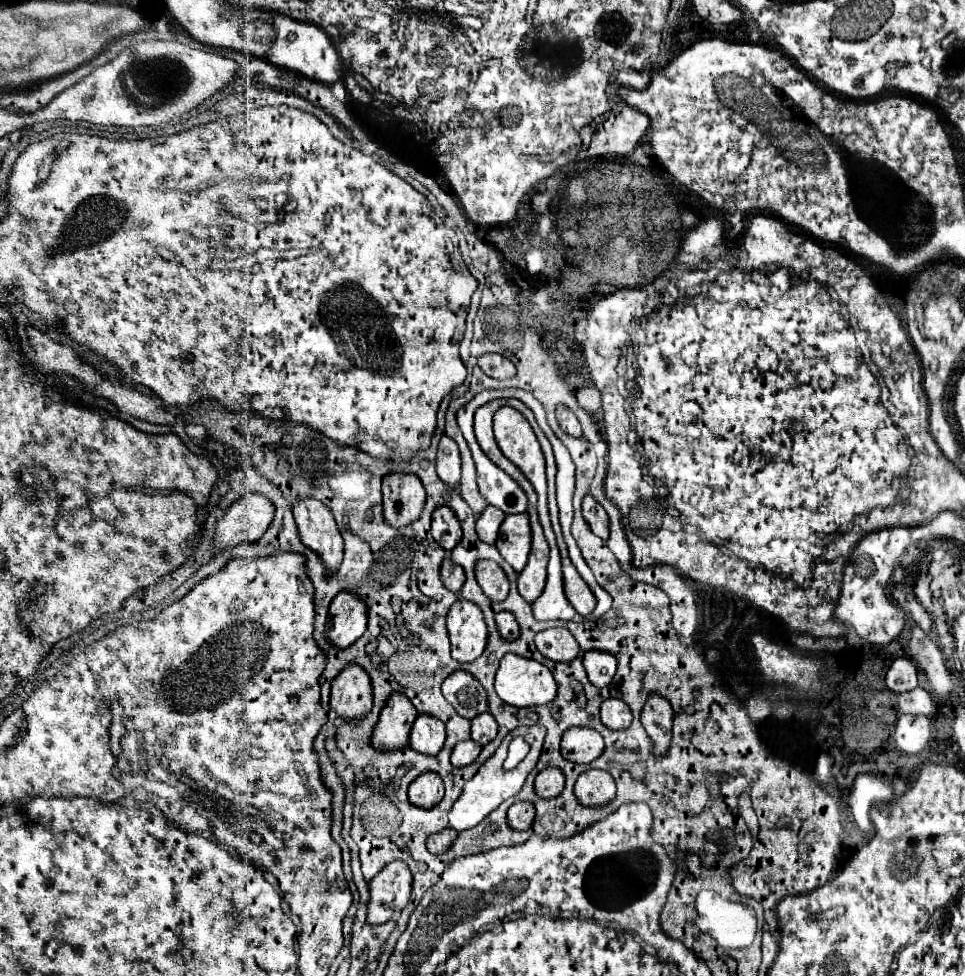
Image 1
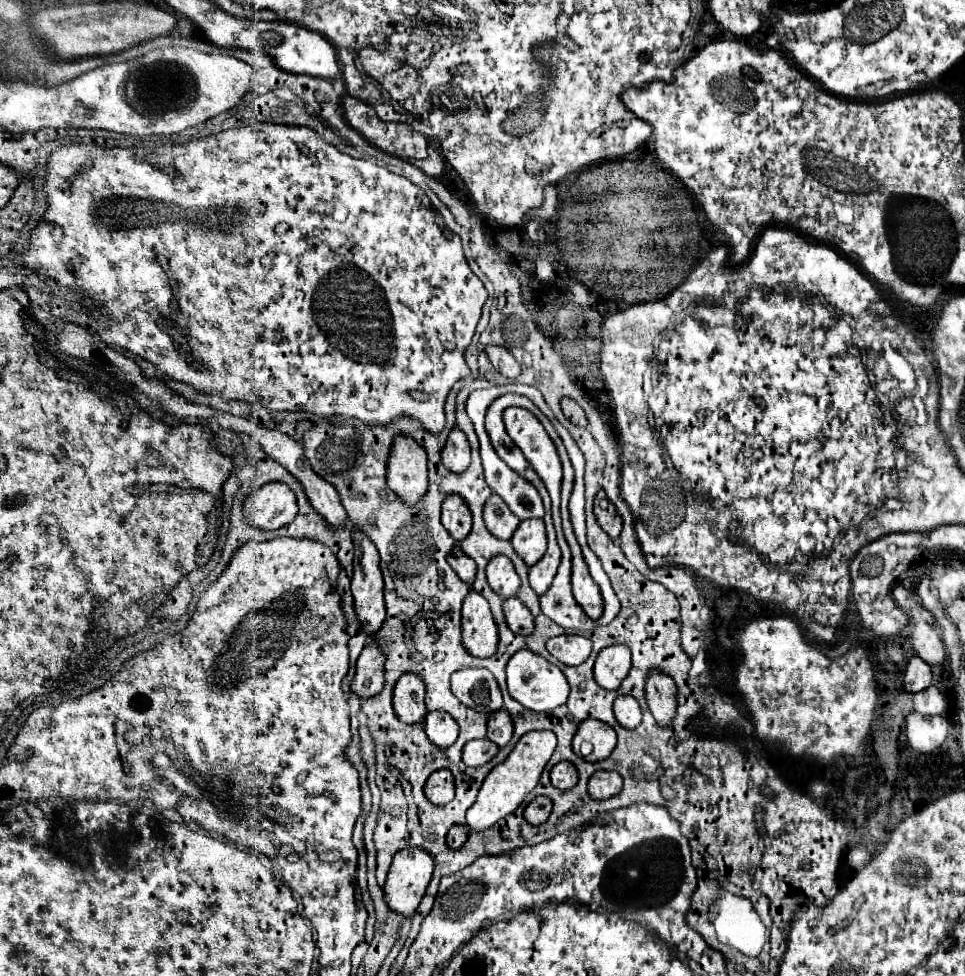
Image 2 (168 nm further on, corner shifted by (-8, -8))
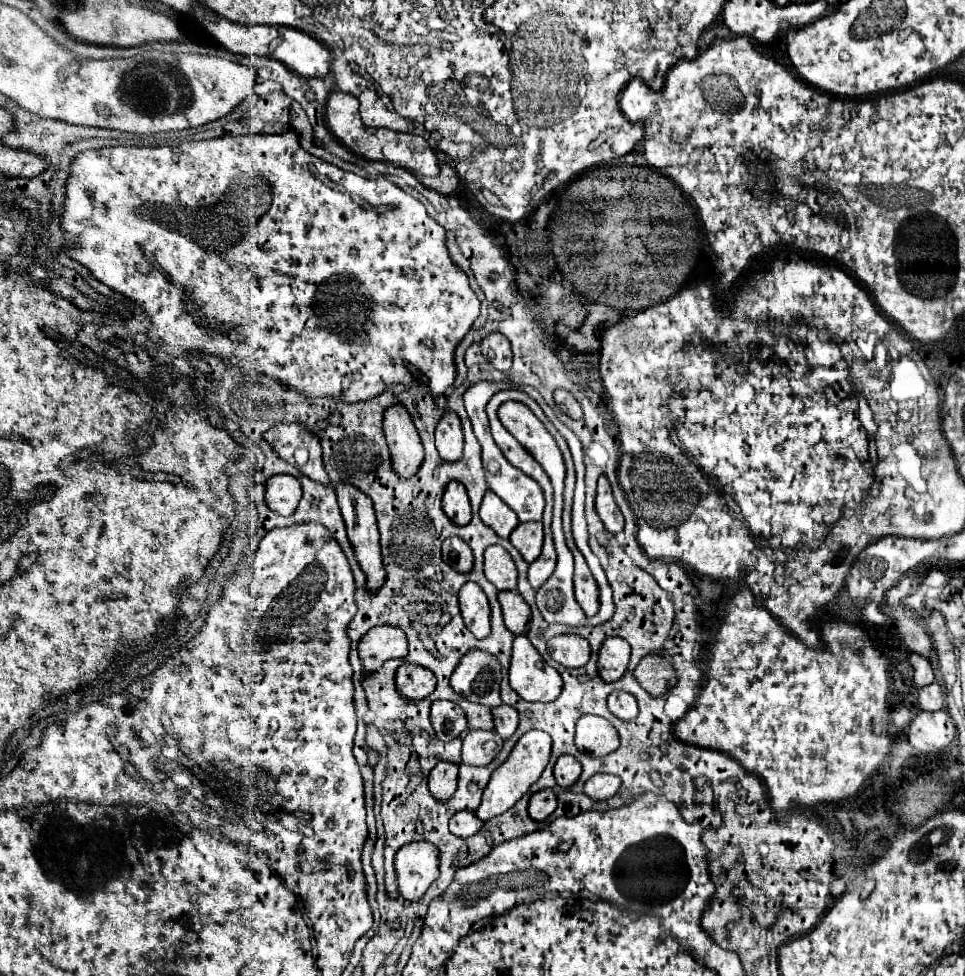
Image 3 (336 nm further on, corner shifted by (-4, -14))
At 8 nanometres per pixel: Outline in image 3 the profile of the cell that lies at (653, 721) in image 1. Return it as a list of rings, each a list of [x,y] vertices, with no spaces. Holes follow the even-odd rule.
[[[646,656],[644,660],[640,660],[634,670],[634,676],[652,698],[666,696],[678,682],[670,658],[662,656]]]

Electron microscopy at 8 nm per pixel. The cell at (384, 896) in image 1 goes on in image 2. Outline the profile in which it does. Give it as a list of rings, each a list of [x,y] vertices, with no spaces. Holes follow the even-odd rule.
[[[424,848],[398,850],[384,884],[388,906],[404,918],[410,918],[426,892],[432,872],[434,862]]]

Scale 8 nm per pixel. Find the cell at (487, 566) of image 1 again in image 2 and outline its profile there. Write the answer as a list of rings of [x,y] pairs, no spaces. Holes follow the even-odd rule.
[[[494,556],[488,566],[486,566],[486,576],[488,576],[488,584],[490,588],[500,594],[502,598],[508,596],[516,596],[518,588],[520,588],[520,578],[514,570],[512,560],[508,560],[506,556]]]

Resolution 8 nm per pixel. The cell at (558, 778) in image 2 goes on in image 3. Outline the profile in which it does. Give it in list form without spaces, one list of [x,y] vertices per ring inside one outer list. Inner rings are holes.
[[[560,756],[558,762],[556,762],[556,768],[554,768],[556,784],[562,790],[568,790],[572,784],[576,784],[580,772],[582,772],[582,766],[580,766],[580,762],[576,758],[572,758],[572,756]]]

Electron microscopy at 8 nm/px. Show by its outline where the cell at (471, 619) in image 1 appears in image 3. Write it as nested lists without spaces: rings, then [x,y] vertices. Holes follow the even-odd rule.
[[[466,582],[460,592],[460,612],[466,628],[478,638],[486,638],[490,634],[490,606],[482,592],[482,588],[474,582]]]

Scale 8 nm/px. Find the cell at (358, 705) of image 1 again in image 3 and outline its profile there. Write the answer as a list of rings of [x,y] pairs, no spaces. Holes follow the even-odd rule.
[[[376,626],[362,636],[358,644],[358,654],[364,666],[364,676],[378,670],[386,660],[400,658],[408,654],[408,642],[404,634],[392,626]]]

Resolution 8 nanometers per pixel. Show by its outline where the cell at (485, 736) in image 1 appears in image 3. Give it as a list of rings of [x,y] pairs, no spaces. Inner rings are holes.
[[[502,704],[500,708],[492,710],[492,716],[494,716],[494,732],[502,740],[508,740],[518,726],[518,712],[512,706]]]

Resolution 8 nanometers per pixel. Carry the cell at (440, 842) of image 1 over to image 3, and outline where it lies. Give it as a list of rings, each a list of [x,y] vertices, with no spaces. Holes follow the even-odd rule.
[[[458,812],[450,820],[450,832],[460,838],[470,838],[482,828],[480,820],[476,820],[474,812]]]

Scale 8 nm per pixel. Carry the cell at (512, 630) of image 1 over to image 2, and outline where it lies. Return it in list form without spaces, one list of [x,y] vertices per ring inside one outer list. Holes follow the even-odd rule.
[[[516,596],[506,598],[502,608],[504,608],[506,624],[508,624],[508,628],[510,628],[512,632],[524,634],[524,636],[532,634],[532,630],[534,630],[534,618],[532,618],[532,612],[530,612]]]

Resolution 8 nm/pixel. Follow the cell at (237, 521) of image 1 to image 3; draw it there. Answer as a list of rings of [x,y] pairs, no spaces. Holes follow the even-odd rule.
[[[272,476],[266,480],[266,506],[280,514],[280,516],[290,516],[296,512],[298,500],[302,496],[302,488],[296,478],[292,476]]]

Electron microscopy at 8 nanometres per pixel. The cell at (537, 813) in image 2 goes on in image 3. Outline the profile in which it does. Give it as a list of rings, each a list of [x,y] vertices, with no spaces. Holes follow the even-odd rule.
[[[540,790],[536,794],[532,794],[530,798],[530,804],[528,804],[528,814],[532,820],[536,822],[542,822],[546,820],[552,812],[556,810],[556,796],[552,790]]]

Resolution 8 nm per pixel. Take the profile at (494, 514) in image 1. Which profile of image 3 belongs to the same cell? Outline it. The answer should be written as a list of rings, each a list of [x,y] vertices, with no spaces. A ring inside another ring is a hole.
[[[488,490],[482,506],[480,506],[480,518],[486,526],[490,526],[500,538],[508,538],[510,532],[518,526],[516,514],[492,492]]]

